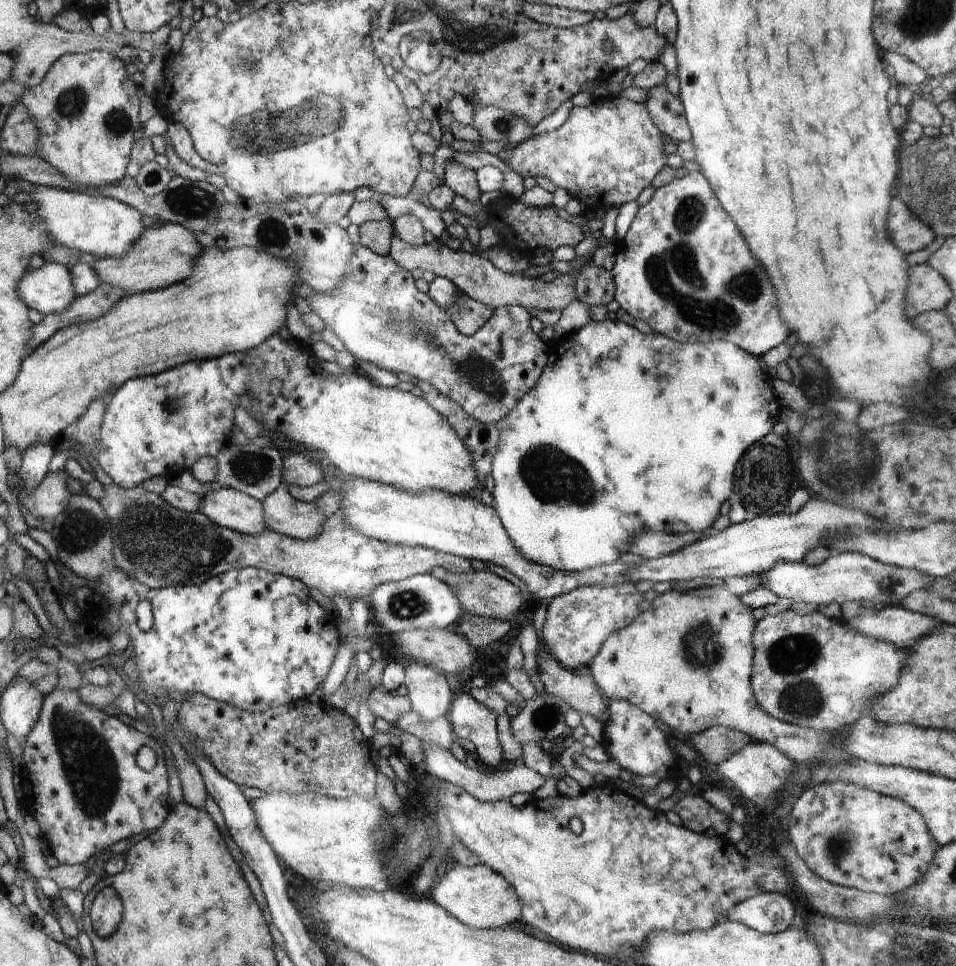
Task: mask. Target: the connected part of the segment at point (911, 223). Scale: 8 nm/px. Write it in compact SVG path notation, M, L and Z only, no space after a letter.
M892 198L890 202L888 230L902 252L922 250L935 238L934 232L924 222L920 222L920 219L898 198Z

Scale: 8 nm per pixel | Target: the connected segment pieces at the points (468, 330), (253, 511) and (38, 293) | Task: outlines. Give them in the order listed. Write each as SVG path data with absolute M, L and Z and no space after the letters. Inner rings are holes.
M463 293L460 296L460 302L458 304L460 306L458 308L452 308L449 314L452 317L453 323L456 324L457 330L466 337L481 330L482 326L494 314L494 308L492 306L486 306L482 302L477 302Z
M230 488L202 494L202 513L212 522L241 534L256 535L267 531L262 502Z
M45 261L40 268L30 268L30 272L20 278L18 296L20 296L22 302L26 303L26 306L42 315L62 314L64 310L70 308L70 304L74 302L74 298L78 297L76 292L74 292L73 276L70 272L70 268L68 269L63 265Z

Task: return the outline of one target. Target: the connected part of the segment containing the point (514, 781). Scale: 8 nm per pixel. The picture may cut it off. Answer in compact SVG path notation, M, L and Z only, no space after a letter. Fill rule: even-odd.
M423 743L423 751L425 758L425 772L440 778L446 784L452 784L456 788L465 790L468 794L473 795L479 801L498 802L501 800L509 800L516 792L528 792L533 794L546 782L546 779L538 774L535 770L528 768L526 765L516 766L506 763L502 768L486 768L480 767L471 769L460 762L448 748L442 748L438 745Z

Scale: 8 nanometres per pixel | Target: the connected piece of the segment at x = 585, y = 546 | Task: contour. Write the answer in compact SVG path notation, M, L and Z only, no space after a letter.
M605 319L604 321L591 321L586 324L583 328L580 328L574 334L569 334L563 337L556 337L552 341L546 343L546 356L548 356L546 367L542 370L542 375L538 378L538 382L534 384L534 388L522 396L522 400L502 418L495 423L496 430L498 430L498 442L496 442L496 447L494 448L494 457L492 458L492 470L490 470L492 478L494 479L494 492L492 496L494 498L492 506L494 506L504 529L512 544L518 548L518 552L530 560L530 562L538 562L543 566L548 566L554 568L555 570L564 571L580 571L586 568L593 568L594 566L603 566L604 564L611 564L612 562L619 561L619 556L622 553L626 553L628 544L632 542L634 534L639 531L654 530L654 532L666 532L674 534L684 534L686 532L696 532L696 534L704 535L711 529L714 520L718 518L720 512L720 506L726 499L731 499L734 497L734 468L736 468L736 462L742 458L742 454L746 452L746 448L750 448L754 442L760 442L762 438L768 436L772 433L772 428L774 428L774 423L778 420L779 416L782 414L782 409L784 408L783 401L777 396L774 396L772 392L772 385L770 381L770 376L758 363L758 360L754 358L749 352L742 350L739 346L732 344L728 341L706 341L706 344L680 344L680 342L674 342L662 334L642 334L635 327L628 326L624 322L612 321L610 319Z

